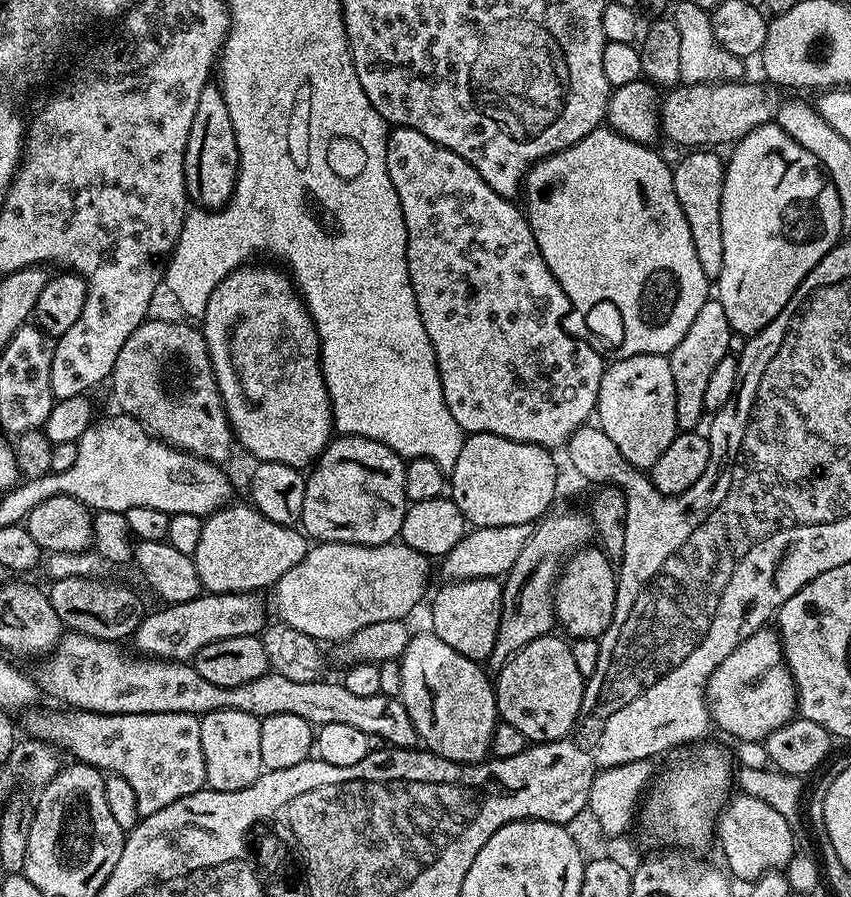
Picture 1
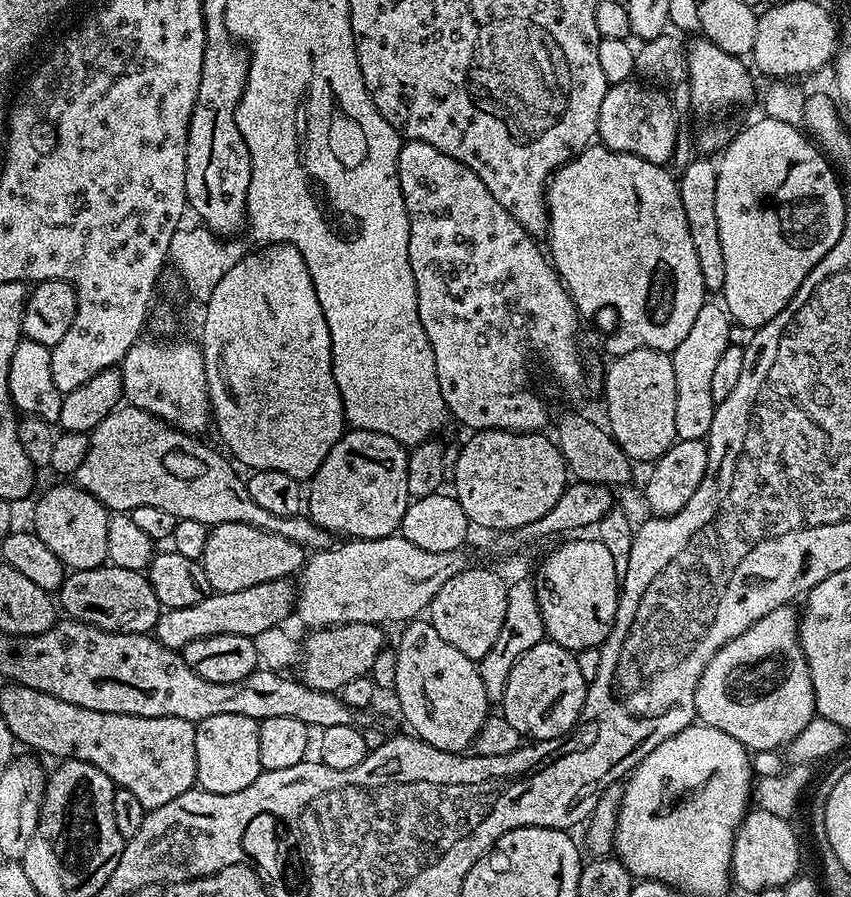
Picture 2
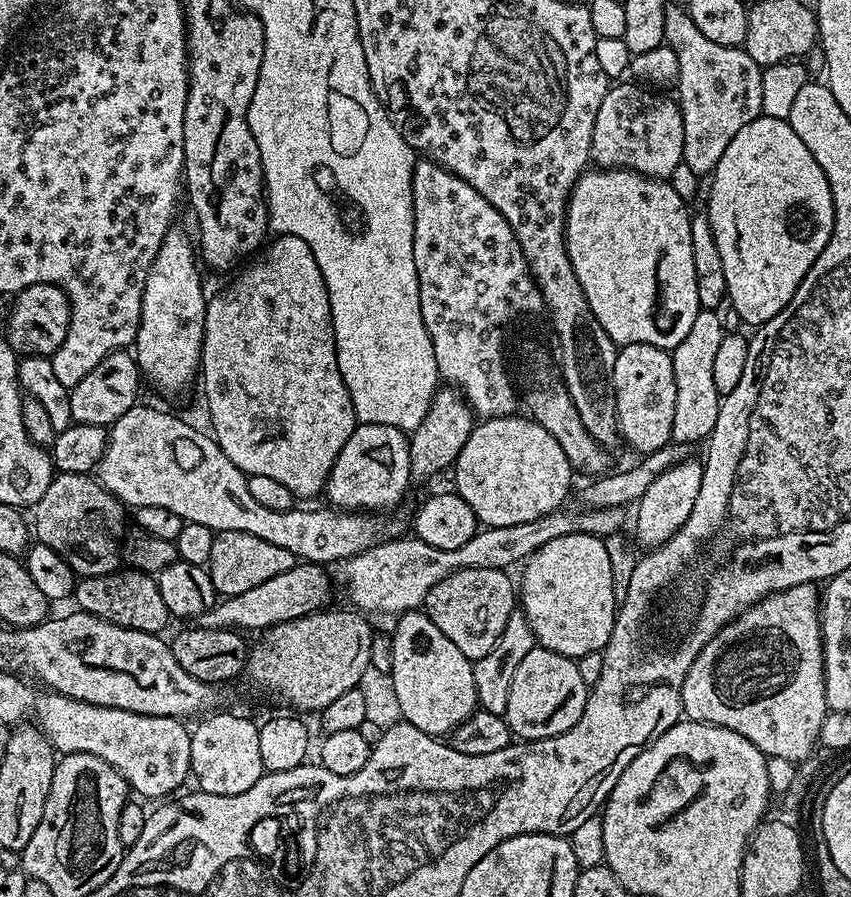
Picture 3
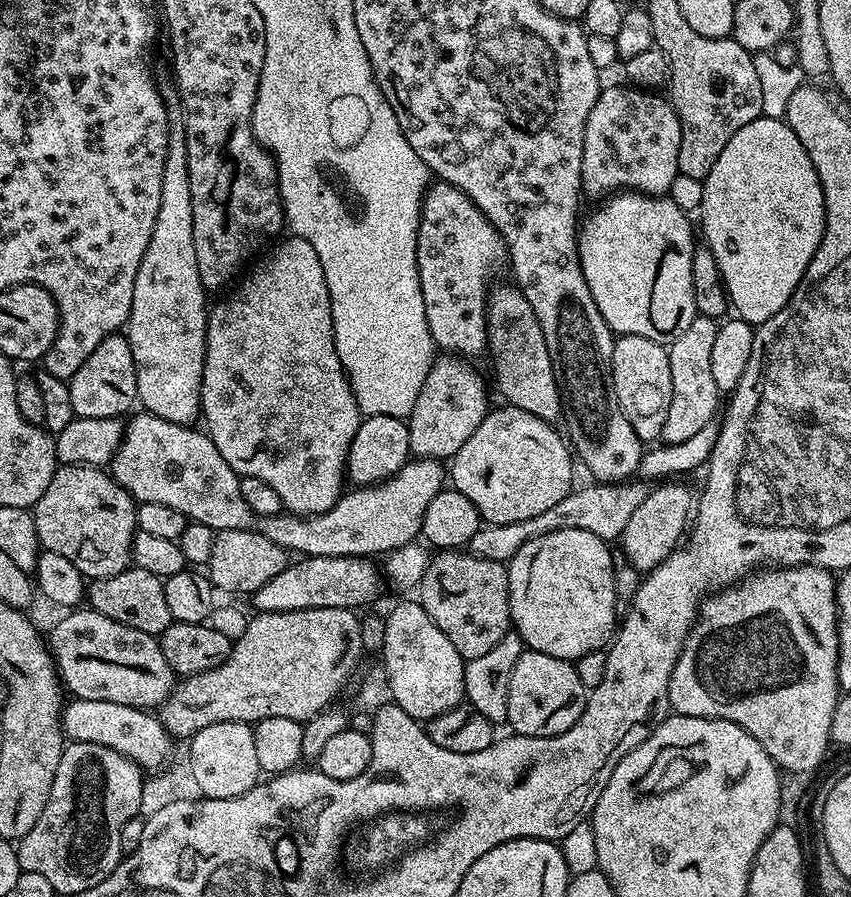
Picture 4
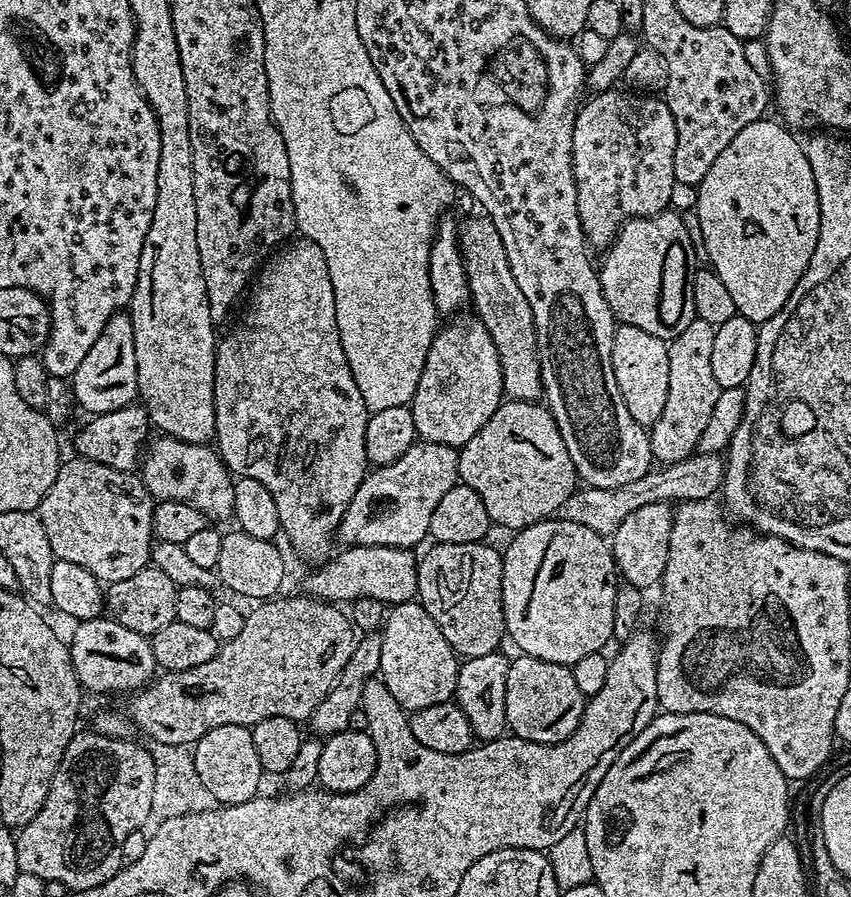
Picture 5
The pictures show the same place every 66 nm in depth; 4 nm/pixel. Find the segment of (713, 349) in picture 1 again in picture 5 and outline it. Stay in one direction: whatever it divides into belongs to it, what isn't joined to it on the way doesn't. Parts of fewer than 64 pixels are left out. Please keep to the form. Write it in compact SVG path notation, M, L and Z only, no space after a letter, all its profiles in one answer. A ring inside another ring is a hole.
M695 319L668 344L670 394L666 394L662 418L658 418L650 429L652 454L661 465L673 464L693 455L697 451L702 430L706 430L706 422L710 422L710 414L714 414L714 402L718 402L721 390L718 382L714 382L710 367L715 333L716 325Z

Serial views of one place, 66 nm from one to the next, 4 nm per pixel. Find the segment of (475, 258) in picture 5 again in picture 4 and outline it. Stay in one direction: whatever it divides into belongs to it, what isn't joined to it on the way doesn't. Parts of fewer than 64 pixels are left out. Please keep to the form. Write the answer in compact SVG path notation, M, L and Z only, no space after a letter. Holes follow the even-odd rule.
M509 284L493 287L488 294L488 348L492 352L492 364L496 367L496 386L504 395L505 405L556 422L562 416L560 387L550 362L550 350L546 350L542 326L519 287Z

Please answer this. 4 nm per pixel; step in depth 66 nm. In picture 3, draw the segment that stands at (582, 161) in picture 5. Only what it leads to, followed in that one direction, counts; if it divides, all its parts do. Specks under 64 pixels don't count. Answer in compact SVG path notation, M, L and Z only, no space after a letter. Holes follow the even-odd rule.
M631 83L609 87L606 98L602 98L598 118L594 118L591 163L604 170L626 168L654 180L668 180L684 159L680 105L675 99L659 96L659 91Z

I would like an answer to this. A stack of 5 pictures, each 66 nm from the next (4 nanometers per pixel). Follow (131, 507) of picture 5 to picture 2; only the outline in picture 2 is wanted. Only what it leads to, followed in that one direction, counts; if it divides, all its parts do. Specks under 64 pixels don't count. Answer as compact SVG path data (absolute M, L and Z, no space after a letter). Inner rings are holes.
M56 482L52 489L36 504L32 520L34 531L68 570L90 570L99 568L108 559L108 518L109 509L86 490L72 482Z

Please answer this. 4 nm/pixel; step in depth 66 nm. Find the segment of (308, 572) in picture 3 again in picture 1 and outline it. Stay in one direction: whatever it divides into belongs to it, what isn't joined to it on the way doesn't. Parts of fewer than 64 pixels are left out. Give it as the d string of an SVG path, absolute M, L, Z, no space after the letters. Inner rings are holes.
M210 592L190 602L161 607L161 612L149 611L134 633L135 651L142 656L188 662L202 646L210 646L210 642L260 634L266 627L266 600L262 597L254 592Z

